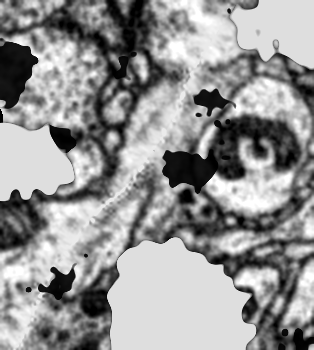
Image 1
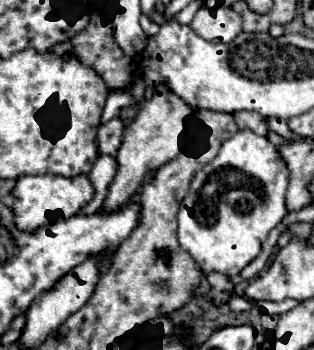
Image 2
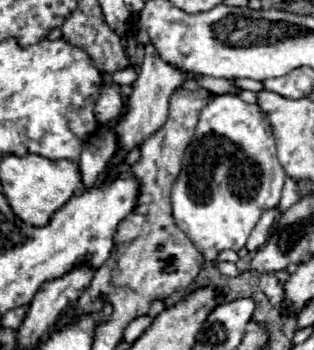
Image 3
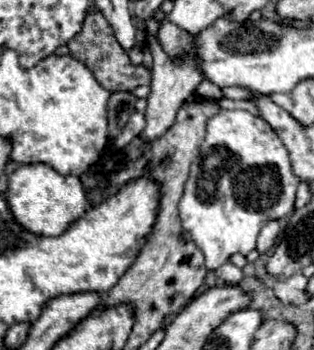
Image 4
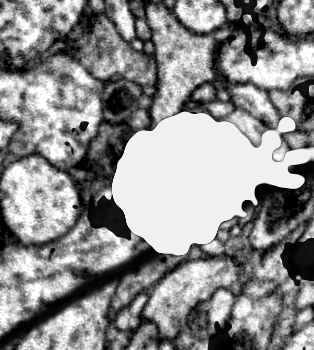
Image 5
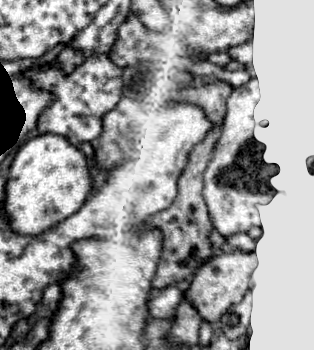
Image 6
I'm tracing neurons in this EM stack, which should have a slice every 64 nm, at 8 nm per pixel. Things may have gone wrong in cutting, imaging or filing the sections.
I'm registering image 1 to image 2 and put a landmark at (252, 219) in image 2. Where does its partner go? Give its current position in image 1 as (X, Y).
(276, 165)

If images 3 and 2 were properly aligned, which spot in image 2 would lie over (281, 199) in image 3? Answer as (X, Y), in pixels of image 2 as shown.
(282, 225)

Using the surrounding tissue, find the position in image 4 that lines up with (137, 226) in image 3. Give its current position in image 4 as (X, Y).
(148, 240)

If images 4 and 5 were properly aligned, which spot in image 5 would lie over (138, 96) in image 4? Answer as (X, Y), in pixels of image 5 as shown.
(136, 92)

